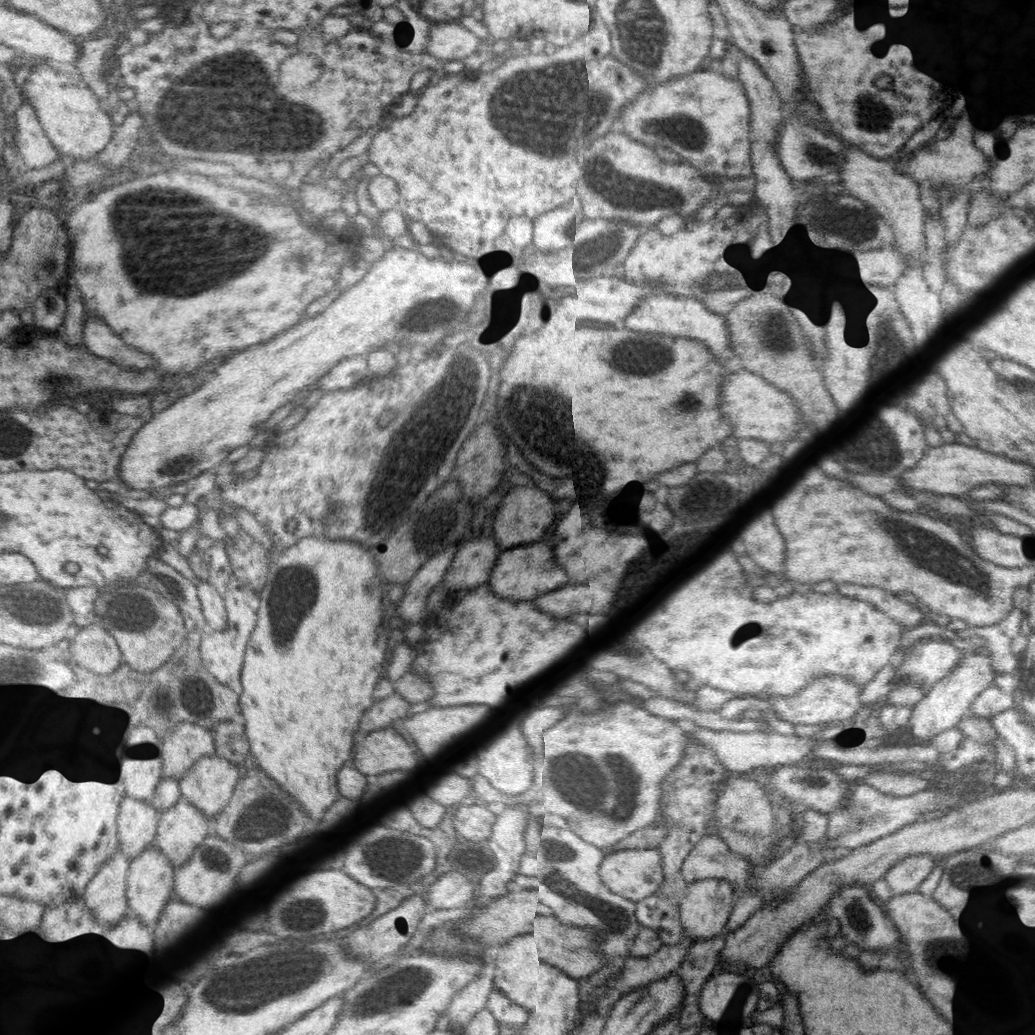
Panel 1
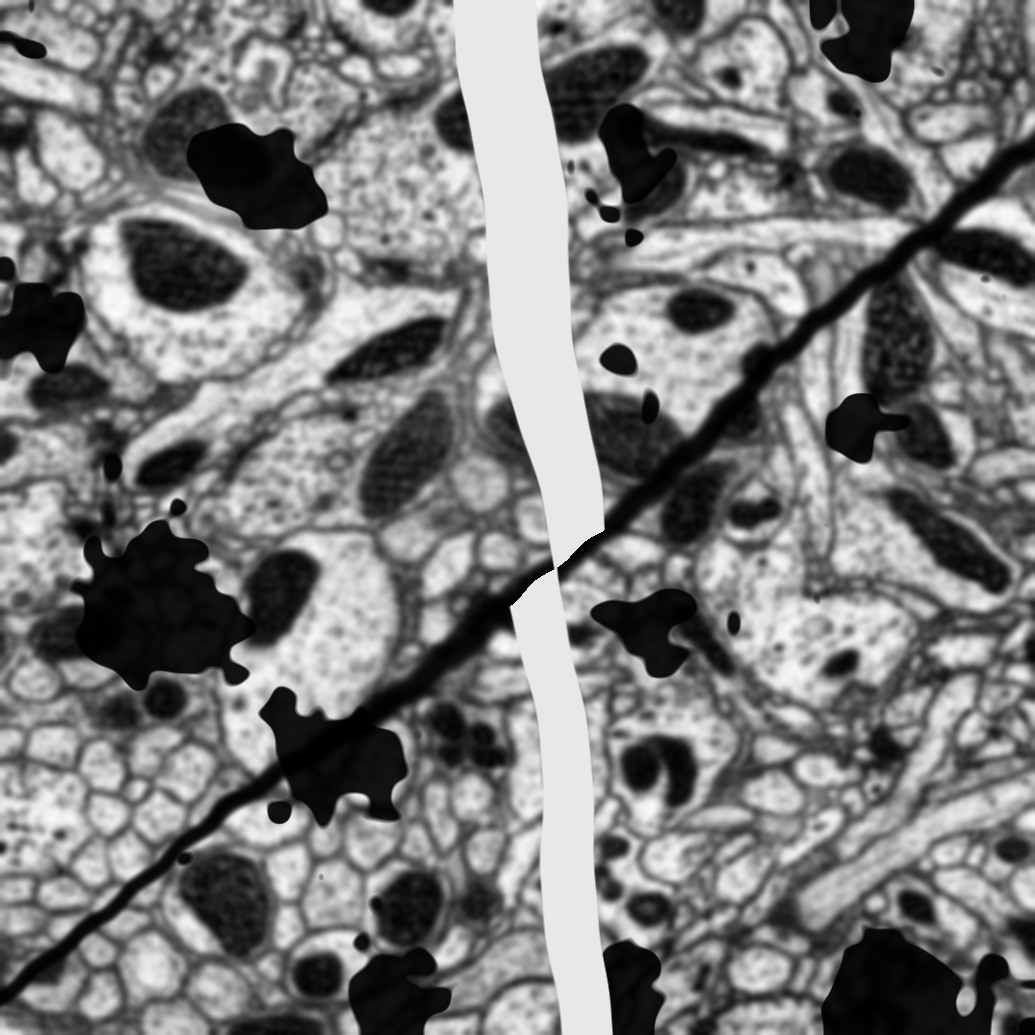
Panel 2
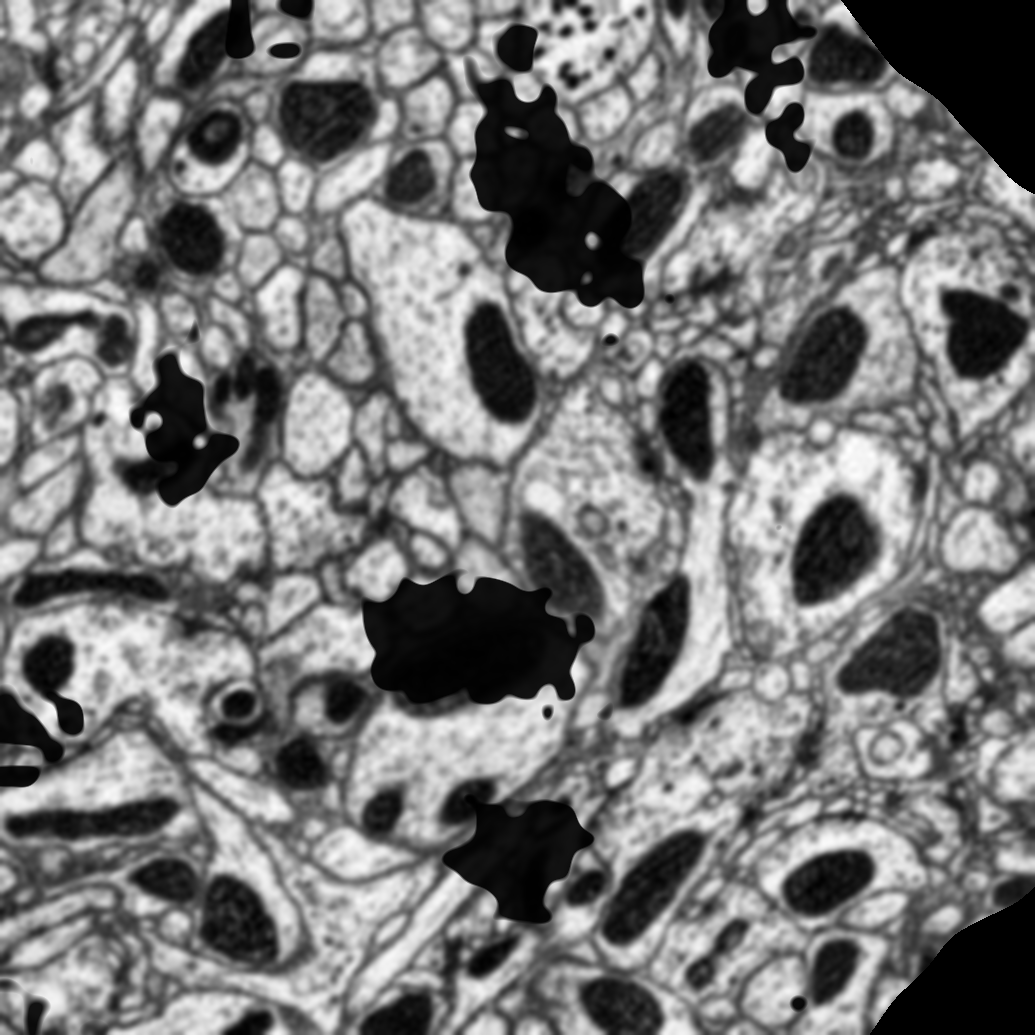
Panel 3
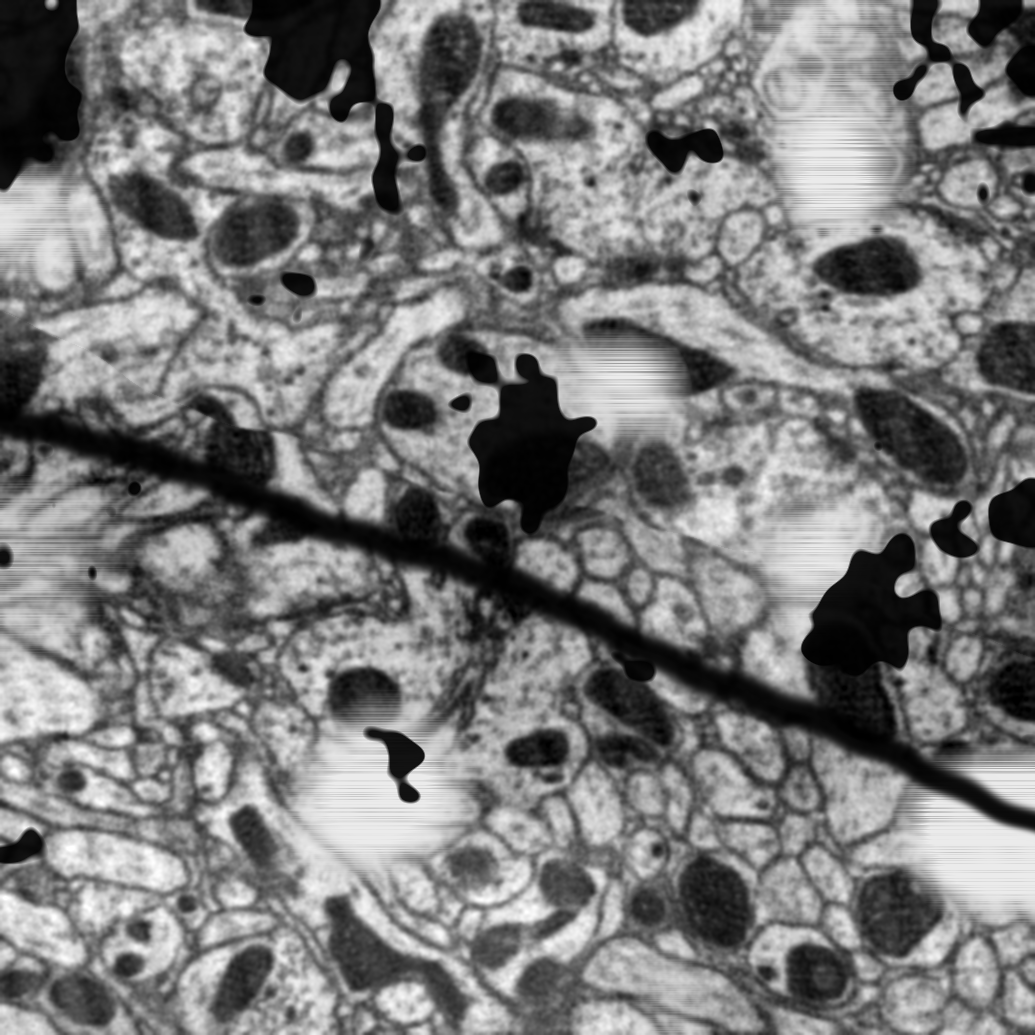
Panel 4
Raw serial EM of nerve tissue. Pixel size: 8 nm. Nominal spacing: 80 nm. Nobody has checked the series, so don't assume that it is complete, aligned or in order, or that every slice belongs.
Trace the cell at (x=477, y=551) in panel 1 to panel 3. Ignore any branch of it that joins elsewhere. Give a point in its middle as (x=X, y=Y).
(x=428, y=553)

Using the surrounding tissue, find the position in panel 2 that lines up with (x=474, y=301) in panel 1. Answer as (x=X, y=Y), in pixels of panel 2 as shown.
(x=441, y=328)

